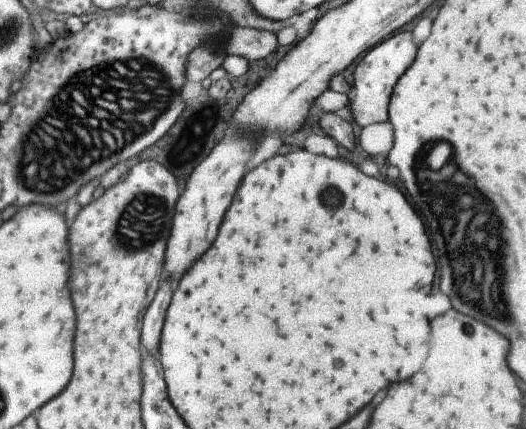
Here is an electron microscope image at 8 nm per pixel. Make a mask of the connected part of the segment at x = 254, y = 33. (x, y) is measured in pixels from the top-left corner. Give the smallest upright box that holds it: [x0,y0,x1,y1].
[225,25,278,61]

